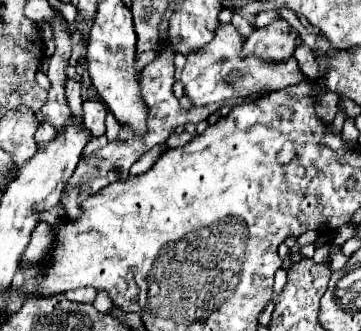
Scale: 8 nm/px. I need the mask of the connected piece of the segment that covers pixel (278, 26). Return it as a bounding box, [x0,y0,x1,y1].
[244,19,298,61]

